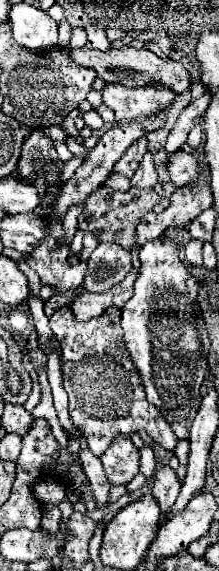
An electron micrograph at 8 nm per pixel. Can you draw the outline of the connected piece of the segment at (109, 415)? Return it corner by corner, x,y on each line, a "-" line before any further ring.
63,307
63,309
53,313
49,325
51,325
53,335
61,343
61,357
63,357
63,367
61,369
63,369
63,383
65,383
63,387
69,395
69,417
71,417
73,425
83,433
83,437
87,441
87,447
97,457
101,457
101,453
107,449
107,445
117,435
131,435
131,433
139,433
139,431
147,431
149,437
155,443
159,443
163,449
175,451
177,437
175,437
171,425
159,413
159,409
155,409
155,405
151,405
145,399
139,373
135,371
131,355
127,353
127,349
123,345
123,329
121,329
119,319
121,319
121,311
115,309
115,307
107,309
101,317
89,319
85,323
79,323
73,317
69,307

